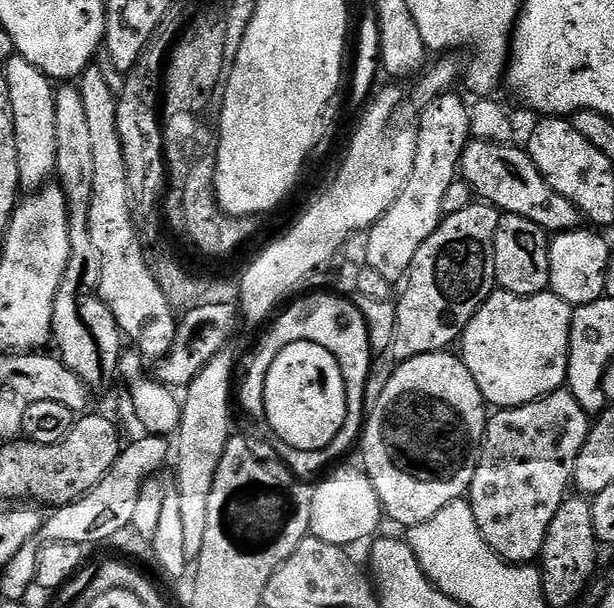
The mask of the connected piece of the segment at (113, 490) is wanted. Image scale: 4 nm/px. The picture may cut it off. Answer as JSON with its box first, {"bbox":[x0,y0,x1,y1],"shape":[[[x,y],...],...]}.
{"bbox":[39,433,171,545],"shape":[[[146,433],[141,437],[142,439],[135,440],[130,447],[128,444],[122,450],[121,456],[115,461],[107,477],[103,477],[103,481],[95,485],[95,489],[91,489],[73,503],[56,508],[52,512],[54,515],[50,514],[46,518],[39,536],[42,544],[67,541],[86,545],[92,543],[105,545],[119,529],[126,529],[132,524],[135,517],[135,501],[139,501],[139,489],[148,479],[154,478],[158,474],[157,470],[171,459],[171,443],[168,438]]]}

